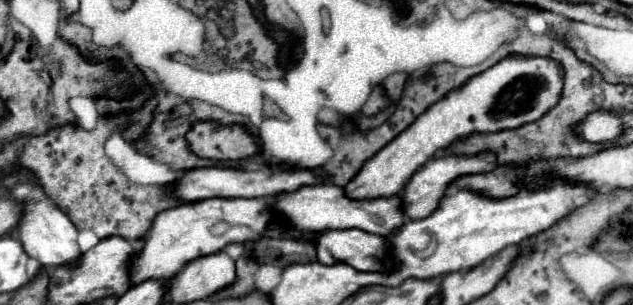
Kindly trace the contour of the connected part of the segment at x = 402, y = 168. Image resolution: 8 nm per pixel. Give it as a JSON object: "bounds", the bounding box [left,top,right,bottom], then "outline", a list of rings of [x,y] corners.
{"bounds":[344,55,562,199],"outline":[[[510,55],[484,73],[472,77],[464,87],[450,91],[442,101],[434,103],[406,131],[392,139],[388,147],[382,147],[372,159],[368,159],[368,163],[360,169],[360,175],[344,187],[344,193],[348,199],[380,199],[398,195],[416,169],[430,161],[436,153],[444,151],[452,141],[468,137],[476,131],[492,133],[532,123],[558,103],[560,91],[562,69],[556,61]]]}

